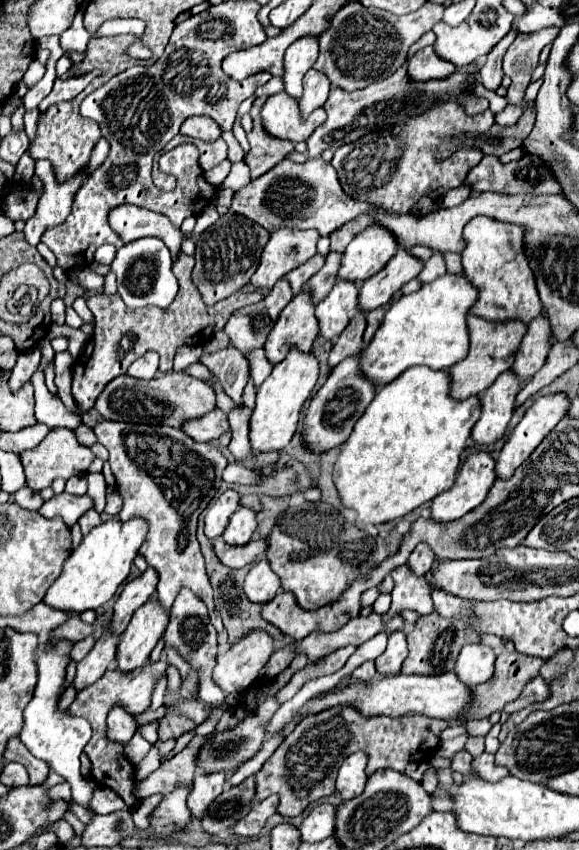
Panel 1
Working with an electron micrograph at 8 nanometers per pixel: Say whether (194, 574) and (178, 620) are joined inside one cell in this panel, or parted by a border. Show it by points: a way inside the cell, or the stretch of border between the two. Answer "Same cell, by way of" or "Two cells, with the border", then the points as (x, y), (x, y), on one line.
Two cells, with the border (170, 610), (179, 591), (182, 588), (189, 588), (207, 606), (209, 619), (218, 632)

